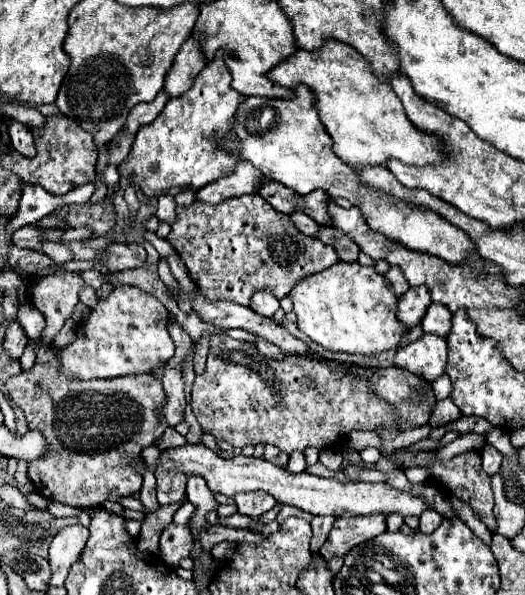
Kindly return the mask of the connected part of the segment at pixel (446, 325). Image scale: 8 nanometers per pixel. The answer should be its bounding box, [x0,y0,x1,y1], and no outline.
[422,303,452,337]

